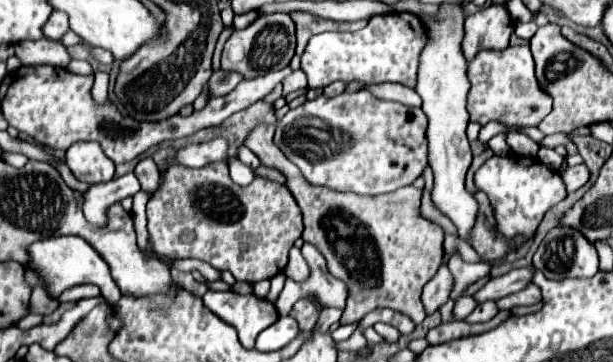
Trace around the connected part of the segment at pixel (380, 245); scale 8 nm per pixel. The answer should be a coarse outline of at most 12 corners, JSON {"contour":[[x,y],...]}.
{"contour":[[245,145],[285,175],[301,237],[347,283],[341,325],[377,307],[419,325],[443,229],[421,189],[367,197],[315,187],[275,147]]}

